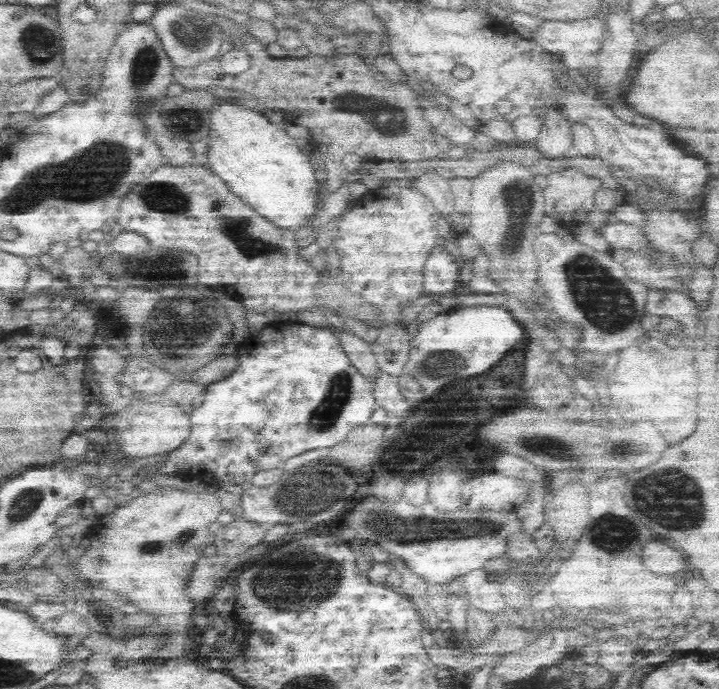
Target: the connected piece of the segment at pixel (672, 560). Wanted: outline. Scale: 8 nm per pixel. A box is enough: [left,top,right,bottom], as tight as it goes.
[643,542,686,574]

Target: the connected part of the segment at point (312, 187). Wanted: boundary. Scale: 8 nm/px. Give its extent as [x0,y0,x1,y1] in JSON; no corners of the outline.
[210,101,320,230]

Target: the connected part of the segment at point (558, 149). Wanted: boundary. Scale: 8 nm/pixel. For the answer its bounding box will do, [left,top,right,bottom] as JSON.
[533,113,573,160]

